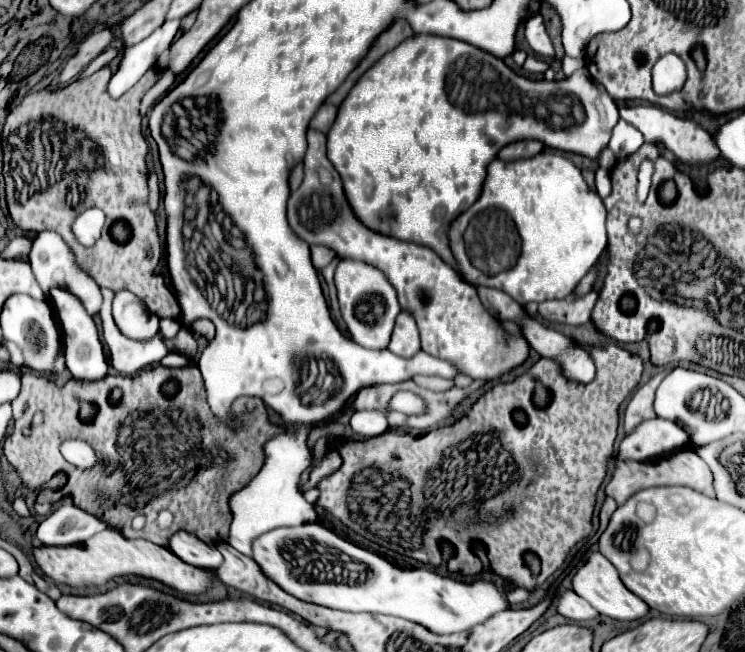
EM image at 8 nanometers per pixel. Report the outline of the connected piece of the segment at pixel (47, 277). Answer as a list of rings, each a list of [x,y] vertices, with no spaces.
[[[40,232],[32,244],[32,252],[30,252],[30,266],[32,266],[32,272],[36,276],[36,282],[40,284],[40,288],[44,290],[44,294],[48,296],[50,288],[56,288],[56,286],[66,286],[70,294],[74,294],[86,308],[86,312],[90,316],[98,314],[100,312],[100,306],[102,306],[102,292],[100,292],[100,286],[86,274],[82,272],[76,262],[74,262],[74,256],[70,252],[70,248],[66,246],[66,242],[56,234],[56,232]]]

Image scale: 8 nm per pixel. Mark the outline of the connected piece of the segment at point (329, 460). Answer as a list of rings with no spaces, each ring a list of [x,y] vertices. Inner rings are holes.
[[[330,450],[330,452],[316,464],[316,468],[314,468],[312,474],[310,474],[310,482],[308,482],[308,486],[302,488],[302,492],[314,488],[324,476],[328,476],[328,474],[332,474],[336,468],[340,468],[340,464],[342,464],[342,460],[340,460],[338,452],[336,452],[336,450]]]

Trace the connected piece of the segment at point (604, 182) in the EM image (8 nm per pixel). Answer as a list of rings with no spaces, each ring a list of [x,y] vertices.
[[[598,168],[595,171],[595,186],[597,193],[601,198],[606,198],[610,195],[612,190],[610,172],[602,168]]]

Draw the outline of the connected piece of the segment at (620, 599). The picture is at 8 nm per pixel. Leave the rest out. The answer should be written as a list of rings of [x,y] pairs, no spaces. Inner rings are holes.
[[[592,552],[586,560],[586,564],[574,574],[572,578],[572,590],[584,598],[586,602],[590,602],[594,606],[594,610],[598,610],[598,614],[614,618],[614,620],[640,620],[648,614],[648,604],[644,600],[640,600],[636,594],[632,594],[622,580],[618,578],[616,568],[612,566],[612,562],[608,562],[600,552]]]

